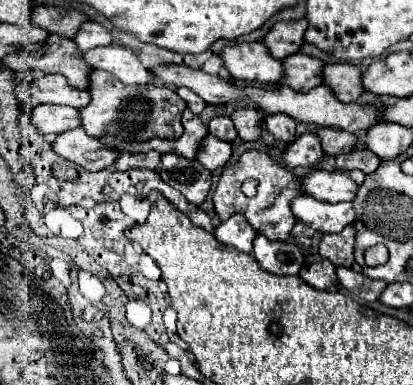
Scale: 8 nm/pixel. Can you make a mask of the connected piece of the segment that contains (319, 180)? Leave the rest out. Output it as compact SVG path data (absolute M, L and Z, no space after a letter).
M310 170L306 176L300 178L302 194L312 196L320 202L348 202L356 194L356 184L346 172L326 172L326 170Z

